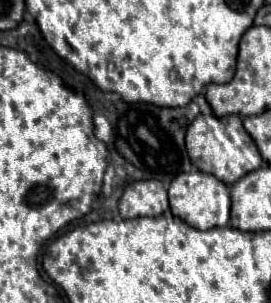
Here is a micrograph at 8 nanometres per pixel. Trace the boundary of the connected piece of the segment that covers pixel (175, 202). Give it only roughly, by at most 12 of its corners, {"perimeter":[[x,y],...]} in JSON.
{"perimeter":[[194,164],[172,179],[172,213],[196,229],[228,225],[228,185]]}

